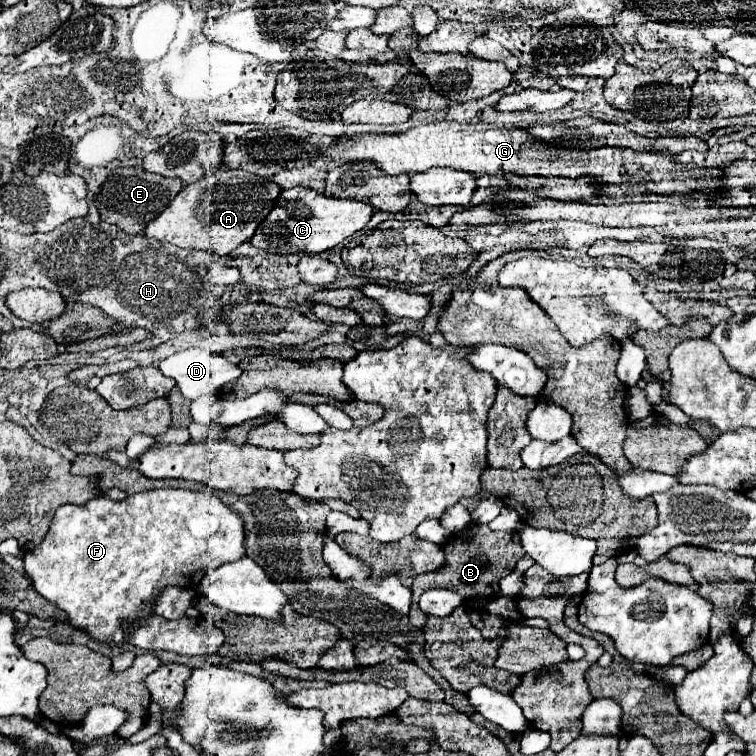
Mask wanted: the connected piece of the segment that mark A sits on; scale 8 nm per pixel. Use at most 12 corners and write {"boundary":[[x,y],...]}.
{"boundary":[[220,168],[184,186],[144,236],[228,256],[282,188]]}

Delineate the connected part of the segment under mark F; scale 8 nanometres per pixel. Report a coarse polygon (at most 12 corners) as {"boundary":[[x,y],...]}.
{"boundary":[[160,488],[60,506],[36,592],[114,646],[242,558],[242,518]]}

